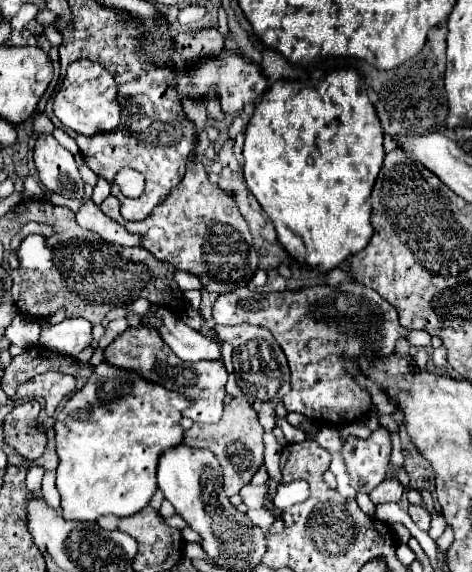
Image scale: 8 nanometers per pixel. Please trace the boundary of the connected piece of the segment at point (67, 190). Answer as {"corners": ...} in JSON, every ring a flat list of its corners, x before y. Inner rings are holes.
{"corners":[[40,136,34,146,34,164,40,182,64,198,82,200,84,180,74,156,62,148,54,136]]}

